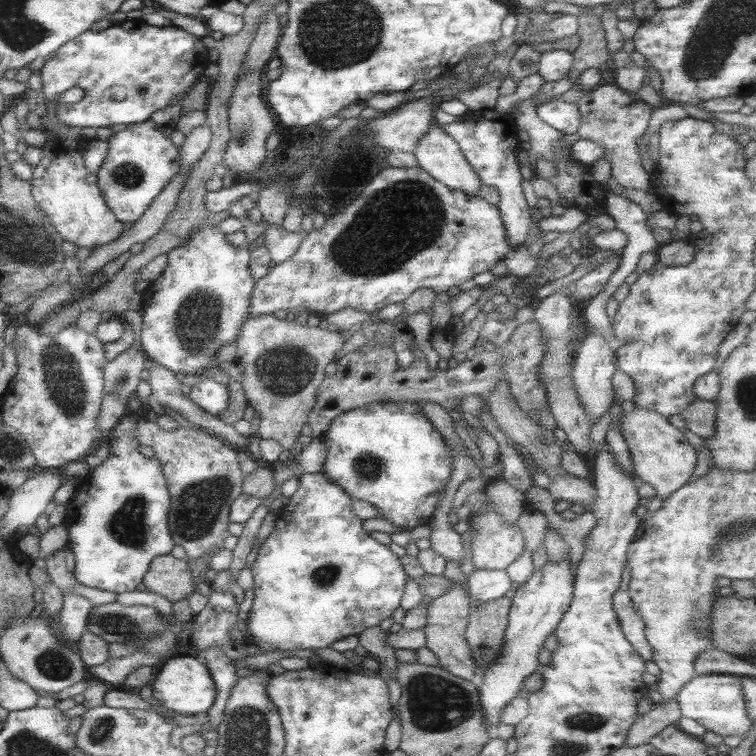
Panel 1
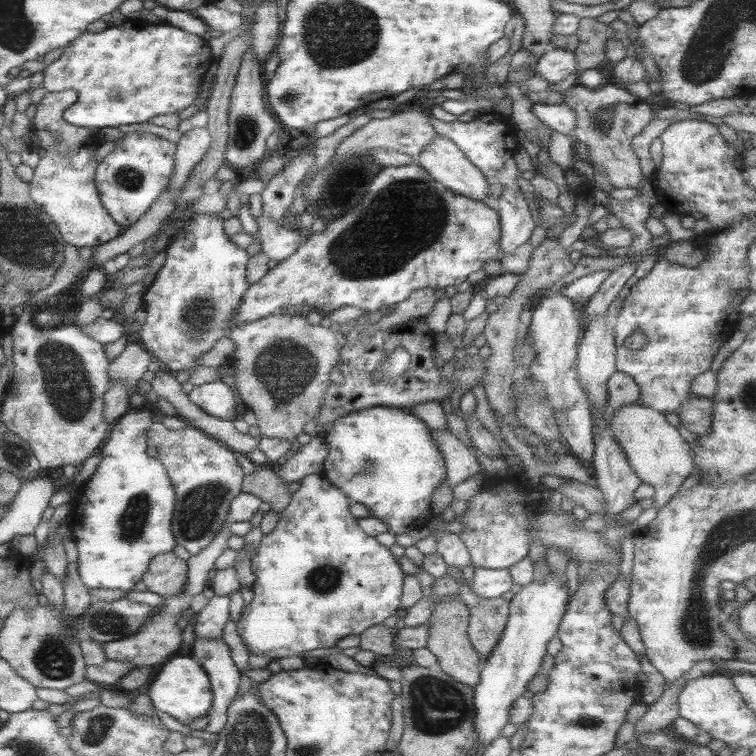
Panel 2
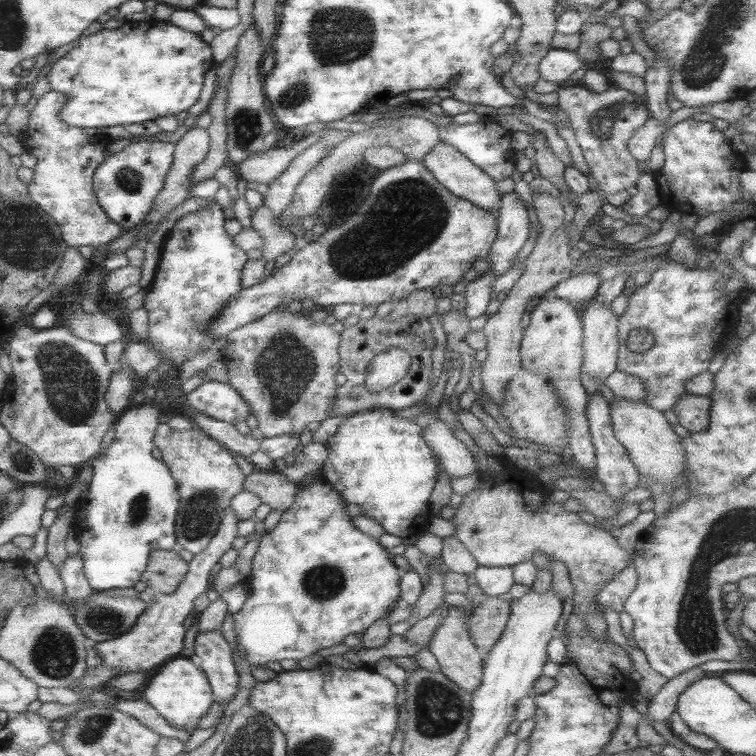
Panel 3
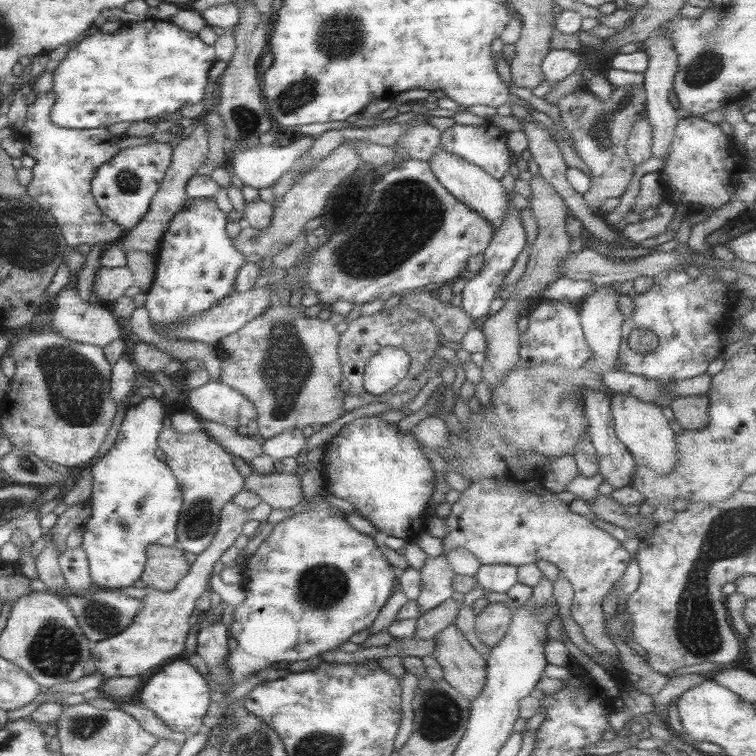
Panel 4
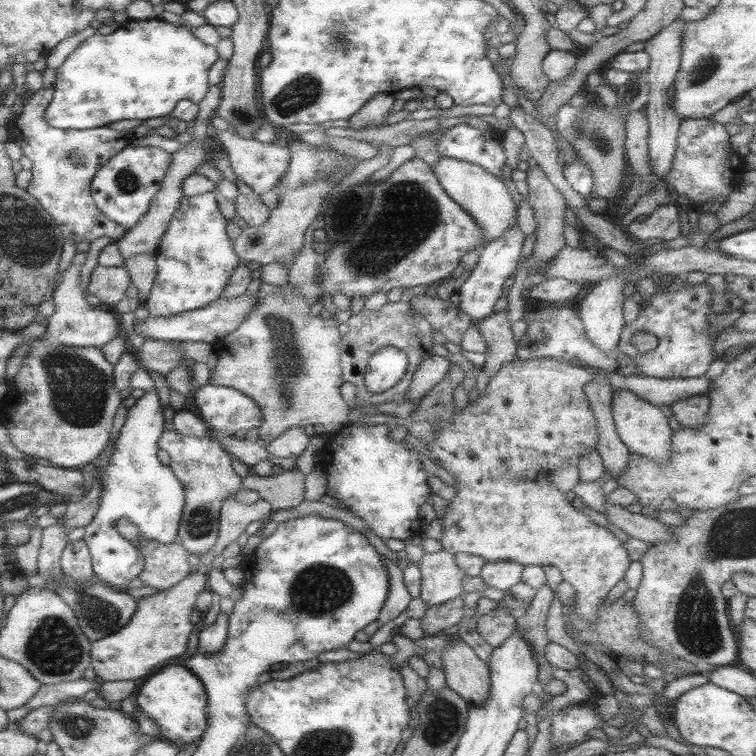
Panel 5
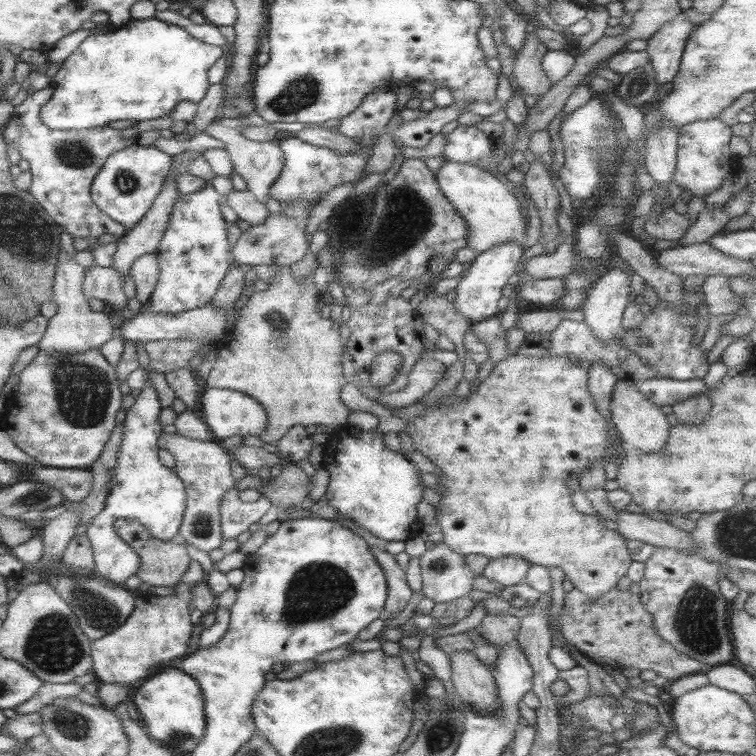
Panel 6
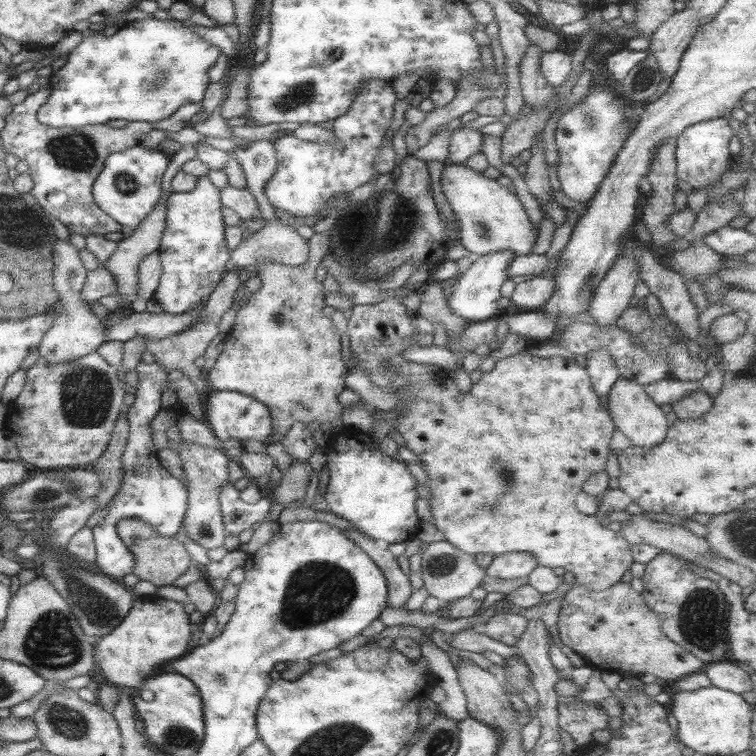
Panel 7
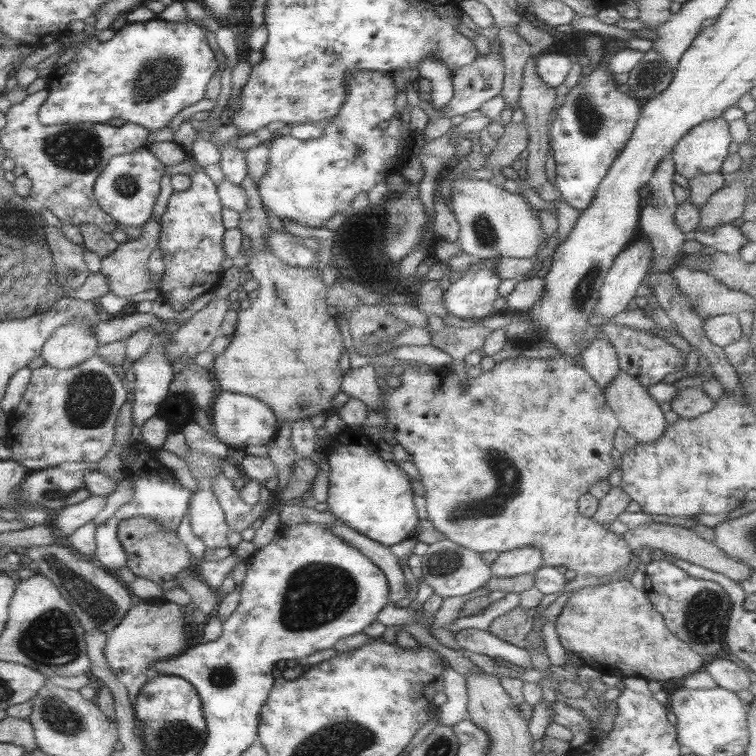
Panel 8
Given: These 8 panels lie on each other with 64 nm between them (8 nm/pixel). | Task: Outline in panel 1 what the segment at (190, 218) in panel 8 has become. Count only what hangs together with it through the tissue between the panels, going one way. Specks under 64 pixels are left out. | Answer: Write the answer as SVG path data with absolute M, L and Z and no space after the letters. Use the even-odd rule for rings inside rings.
M205 224L201 230L194 233L194 236L186 244L178 248L173 248L167 254L167 257L169 260L168 264L159 274L159 278L151 282L148 288L142 292L143 304L140 313L143 316L142 330L140 330L142 350L144 350L144 355L146 355L148 359L156 364L160 364L160 366L164 366L164 368L171 372L185 376L202 376L202 374L206 373L210 368L216 368L218 366L214 363L214 359L222 345L227 345L228 343L236 344L236 337L240 335L242 325L249 318L251 294L253 293L255 282L257 281L252 276L252 271L249 267L251 253L248 251L248 248L242 249L241 247L232 246L226 240L226 234L219 230L218 225L207 226L207 224Z

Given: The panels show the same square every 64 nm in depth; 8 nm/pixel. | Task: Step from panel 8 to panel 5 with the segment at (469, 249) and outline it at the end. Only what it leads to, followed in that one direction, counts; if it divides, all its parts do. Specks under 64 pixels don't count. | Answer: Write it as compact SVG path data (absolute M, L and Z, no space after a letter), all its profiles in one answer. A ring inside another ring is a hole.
M441 156L433 166L440 186L453 198L483 230L483 244L493 241L512 225L517 225L517 208L502 178L486 172L481 166L457 158Z

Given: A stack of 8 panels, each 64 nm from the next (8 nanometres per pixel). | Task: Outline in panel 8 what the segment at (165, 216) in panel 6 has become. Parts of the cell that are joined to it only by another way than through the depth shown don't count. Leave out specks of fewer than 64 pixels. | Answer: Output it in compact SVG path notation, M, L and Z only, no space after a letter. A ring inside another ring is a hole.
M151 216L141 228L142 233L139 238L128 239L126 242L120 243L112 254L101 259L100 273L106 275L107 282L110 283L110 290L116 297L130 298L148 288L149 272L146 263L150 253L155 248L159 248L161 221Z

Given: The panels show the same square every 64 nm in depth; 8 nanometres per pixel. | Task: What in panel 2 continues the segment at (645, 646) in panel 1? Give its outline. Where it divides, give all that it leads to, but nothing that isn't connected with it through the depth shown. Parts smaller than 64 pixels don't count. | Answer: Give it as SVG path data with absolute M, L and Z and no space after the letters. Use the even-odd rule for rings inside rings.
M619 573L617 581L606 591L605 601L608 610L623 619L620 634L624 642L626 642L636 654L645 654L645 646L641 641L640 633L638 633L638 624L634 622L634 618L632 618L628 612L630 583L631 577L626 578Z

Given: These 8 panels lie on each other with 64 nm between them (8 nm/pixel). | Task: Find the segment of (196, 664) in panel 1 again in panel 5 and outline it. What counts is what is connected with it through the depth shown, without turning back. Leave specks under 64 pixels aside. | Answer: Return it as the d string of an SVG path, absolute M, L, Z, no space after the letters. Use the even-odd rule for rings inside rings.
M168 666L161 669L148 679L140 688L136 696L136 704L138 710L146 712L146 714L156 720L156 724L160 727L160 733L156 735L157 741L172 741L180 748L186 744L200 739L207 727L207 694L203 682L188 667L184 666Z

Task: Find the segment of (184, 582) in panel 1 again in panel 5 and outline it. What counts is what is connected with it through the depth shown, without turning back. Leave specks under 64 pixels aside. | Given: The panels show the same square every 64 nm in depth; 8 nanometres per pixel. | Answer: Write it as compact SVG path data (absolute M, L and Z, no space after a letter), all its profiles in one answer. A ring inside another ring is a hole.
M124 519L117 522L117 529L127 541L141 548L145 565L138 578L144 586L168 590L191 573L188 563L190 553L180 542L162 544L154 540L143 540L136 527Z

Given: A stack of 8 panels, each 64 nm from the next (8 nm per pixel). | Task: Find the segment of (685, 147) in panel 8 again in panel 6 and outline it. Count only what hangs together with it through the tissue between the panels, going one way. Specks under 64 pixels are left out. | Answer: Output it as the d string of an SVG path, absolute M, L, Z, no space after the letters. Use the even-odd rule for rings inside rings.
M717 118L702 119L681 126L677 143L677 163L672 180L694 198L705 198L718 190L729 174L736 171L738 157L729 150L732 131Z

